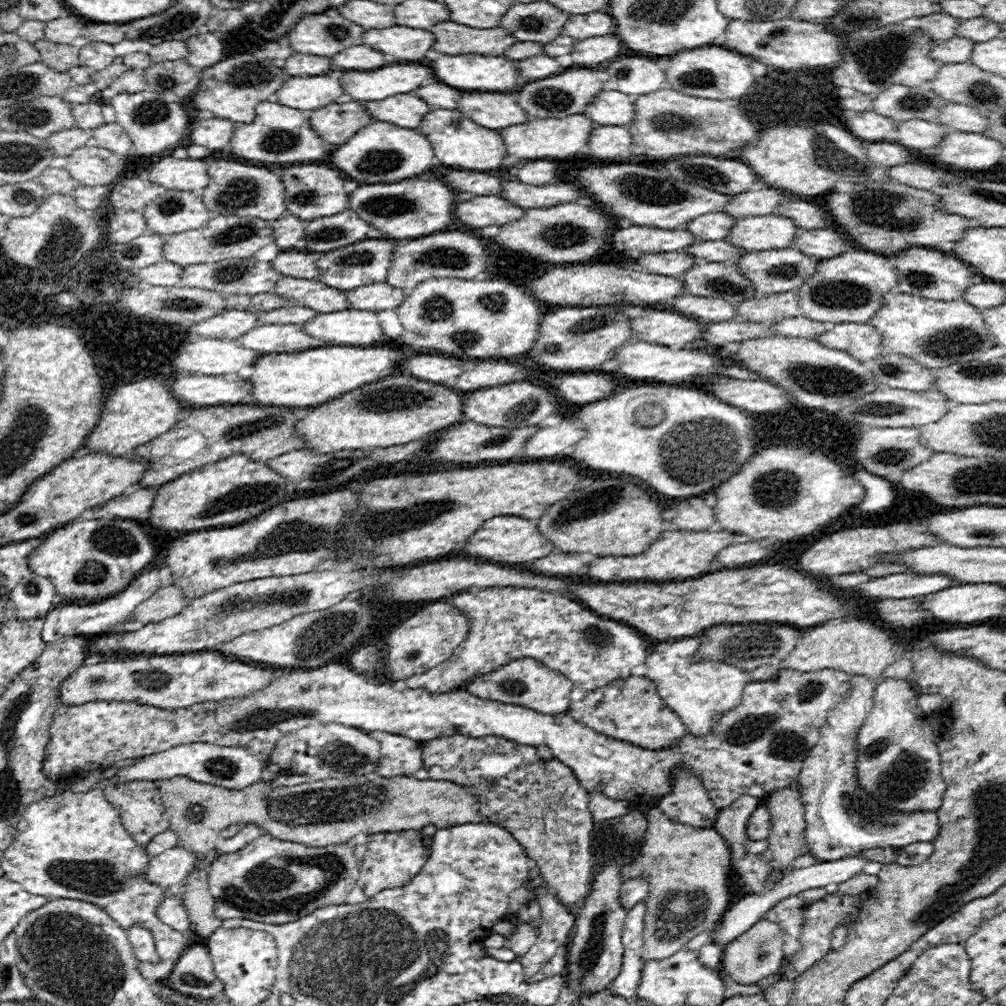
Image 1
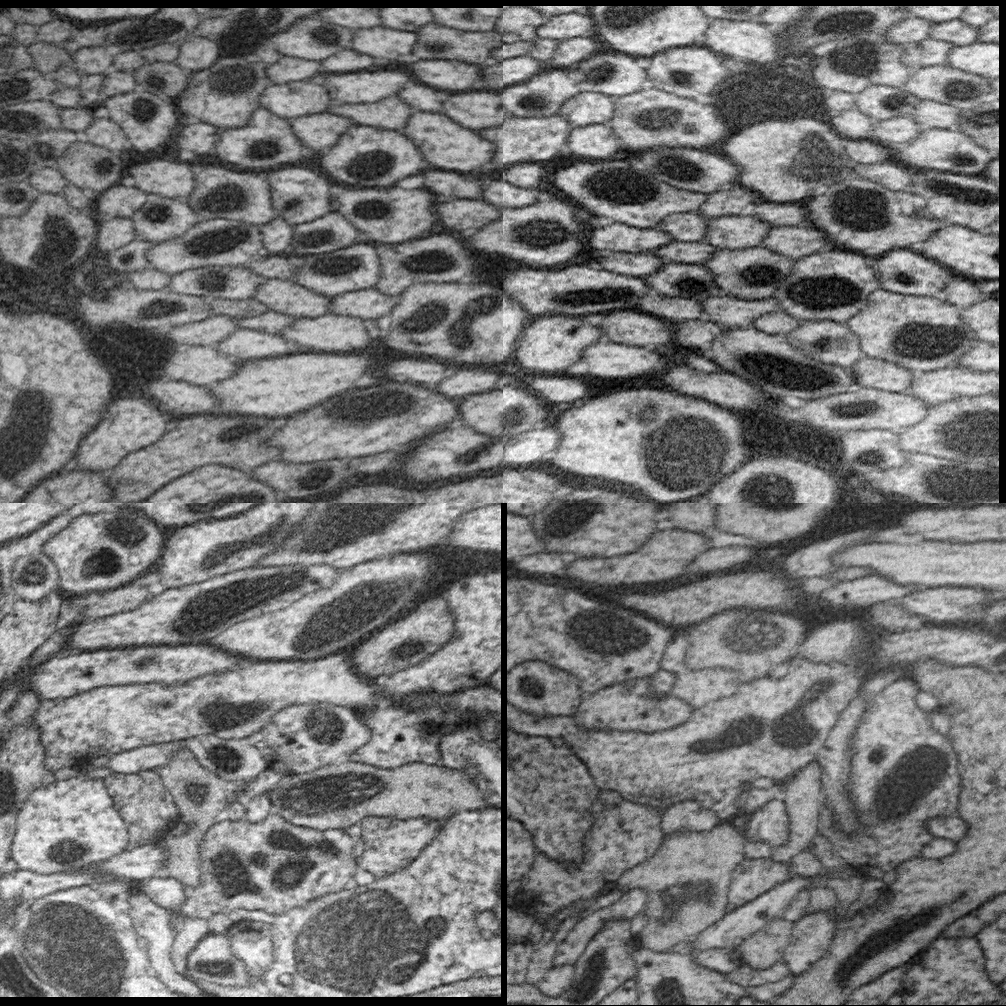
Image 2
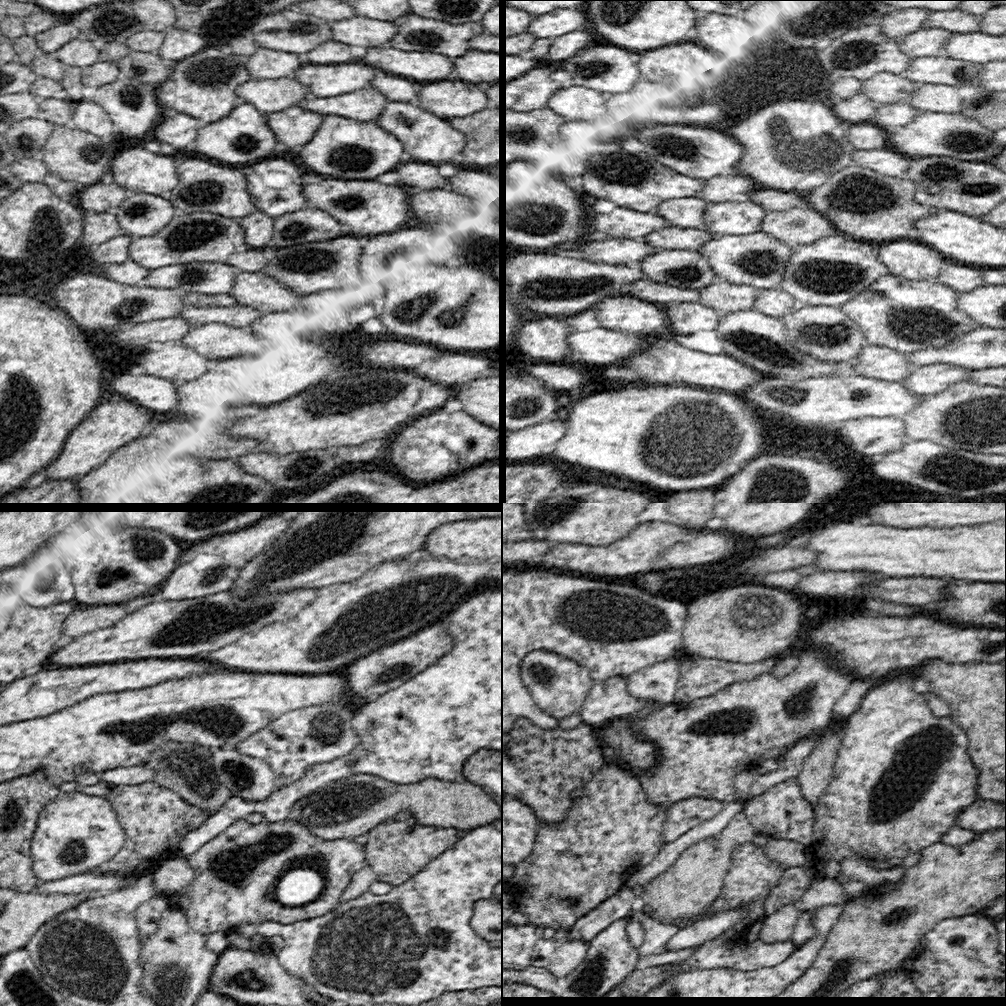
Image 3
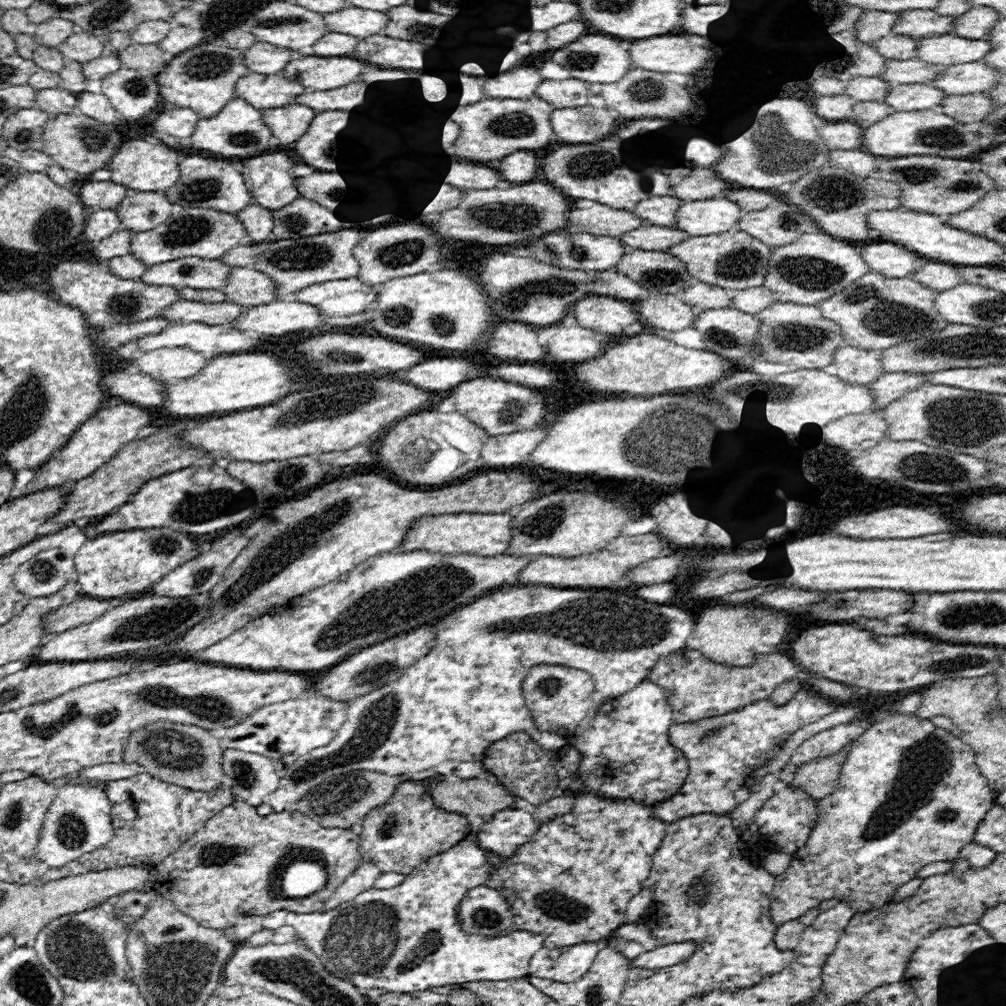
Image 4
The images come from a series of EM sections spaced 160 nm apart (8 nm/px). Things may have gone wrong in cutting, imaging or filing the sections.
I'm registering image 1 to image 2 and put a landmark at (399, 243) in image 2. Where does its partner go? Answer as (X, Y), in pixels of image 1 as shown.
(400, 236)

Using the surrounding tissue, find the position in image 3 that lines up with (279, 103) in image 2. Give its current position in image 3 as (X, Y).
(271, 99)

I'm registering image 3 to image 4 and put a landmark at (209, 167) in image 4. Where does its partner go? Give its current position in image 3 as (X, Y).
(200, 170)

